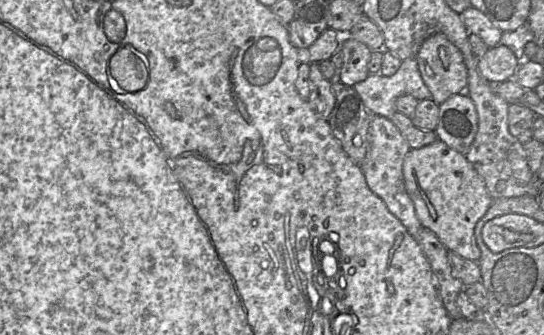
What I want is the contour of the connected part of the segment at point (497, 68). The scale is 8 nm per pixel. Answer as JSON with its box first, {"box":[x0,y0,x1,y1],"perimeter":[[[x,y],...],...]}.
{"box":[477,44,519,83],"perimeter":[[[502,44],[489,48],[477,59],[477,69],[489,83],[502,83],[512,79],[519,65],[515,54]]]}

